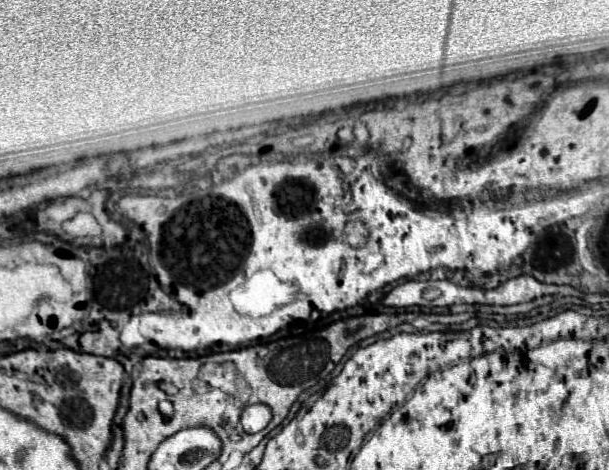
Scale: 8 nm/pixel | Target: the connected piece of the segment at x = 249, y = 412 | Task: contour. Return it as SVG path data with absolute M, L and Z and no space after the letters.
M265 404L247 406L241 414L241 428L247 434L253 434L253 432L263 430L271 422L271 418L273 418L273 412L269 406L265 406Z

